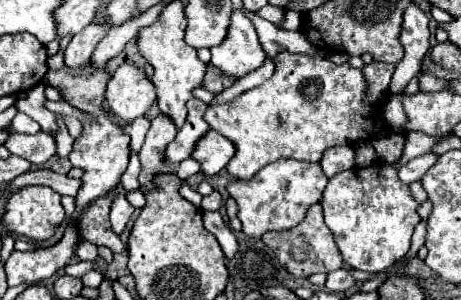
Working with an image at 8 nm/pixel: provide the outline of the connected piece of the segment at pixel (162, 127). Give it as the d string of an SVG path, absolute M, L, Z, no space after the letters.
M158 117L152 119L152 127L146 135L146 141L138 153L142 163L142 175L140 175L140 191L150 189L152 177L158 173L172 173L174 167L164 165L164 149L166 145L176 137L176 125L170 121L170 117Z

